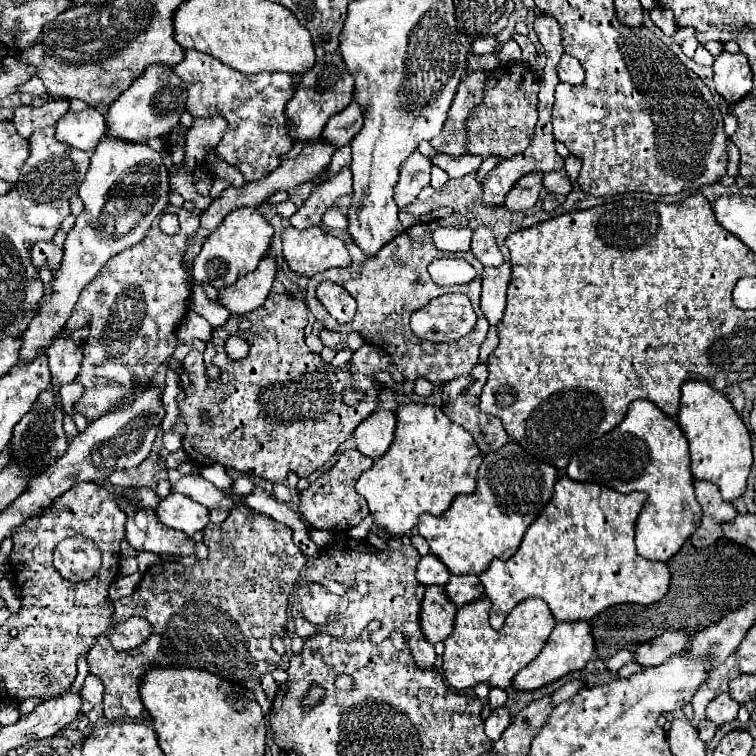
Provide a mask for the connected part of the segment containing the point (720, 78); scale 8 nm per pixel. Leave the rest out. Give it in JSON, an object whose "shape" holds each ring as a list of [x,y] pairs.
{"shape":[[[725,51],[715,59],[713,73],[715,91],[729,105],[751,93],[751,67],[747,65],[747,57],[743,57],[743,53],[731,55]]]}

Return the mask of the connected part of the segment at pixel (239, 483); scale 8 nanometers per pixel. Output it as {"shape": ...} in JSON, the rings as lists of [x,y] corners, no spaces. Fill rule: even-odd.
{"shape":[[[239,477],[239,479],[235,479],[235,485],[233,485],[233,493],[237,493],[237,495],[249,495],[249,493],[253,493],[253,481],[249,479],[249,477]]]}

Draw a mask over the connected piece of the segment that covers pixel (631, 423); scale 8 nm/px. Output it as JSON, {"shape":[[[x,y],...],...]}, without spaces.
{"shape":[[[637,399],[629,407],[627,415],[619,427],[615,427],[613,431],[605,433],[603,437],[595,439],[589,447],[579,451],[571,459],[571,465],[567,467],[567,475],[575,481],[597,483],[597,485],[609,487],[619,493],[633,493],[633,491],[647,493],[647,501],[635,523],[635,543],[637,543],[637,553],[641,557],[647,557],[649,561],[665,563],[667,559],[671,559],[699,527],[701,509],[699,509],[699,503],[695,501],[695,493],[693,493],[693,475],[689,469],[687,439],[683,437],[679,425],[665,413],[659,413],[655,409],[655,405],[651,405],[649,401]]]}

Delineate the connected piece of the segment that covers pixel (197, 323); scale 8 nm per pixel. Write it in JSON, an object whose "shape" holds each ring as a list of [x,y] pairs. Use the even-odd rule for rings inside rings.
{"shape":[[[189,311],[187,317],[181,321],[179,329],[177,329],[177,339],[181,343],[187,343],[187,341],[193,341],[193,339],[201,339],[201,341],[211,341],[211,325],[197,313]]]}

